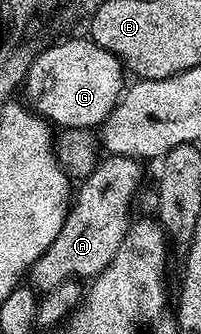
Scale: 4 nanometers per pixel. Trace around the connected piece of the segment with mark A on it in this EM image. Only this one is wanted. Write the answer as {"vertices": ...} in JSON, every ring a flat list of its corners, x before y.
{"vertices":[[111,154,99,161,92,176,81,179,82,187,73,195,60,236,28,272,29,285,35,291,52,291,70,279,93,280,112,264,112,256,116,256,130,228,130,205,142,186,142,166,137,158]]}

